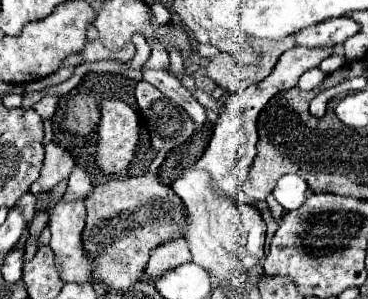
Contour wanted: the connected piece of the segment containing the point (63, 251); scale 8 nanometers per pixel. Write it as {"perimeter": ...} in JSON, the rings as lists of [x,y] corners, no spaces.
{"perimeter":[[[56,199],[48,211],[48,229],[52,233],[50,247],[56,253],[56,261],[62,267],[62,279],[66,283],[86,283],[92,279],[92,273],[90,273],[92,263],[90,263],[88,255],[84,253],[82,241],[80,241],[82,229],[84,229],[84,219],[86,219],[86,201],[84,199],[72,199],[72,201]]]}

